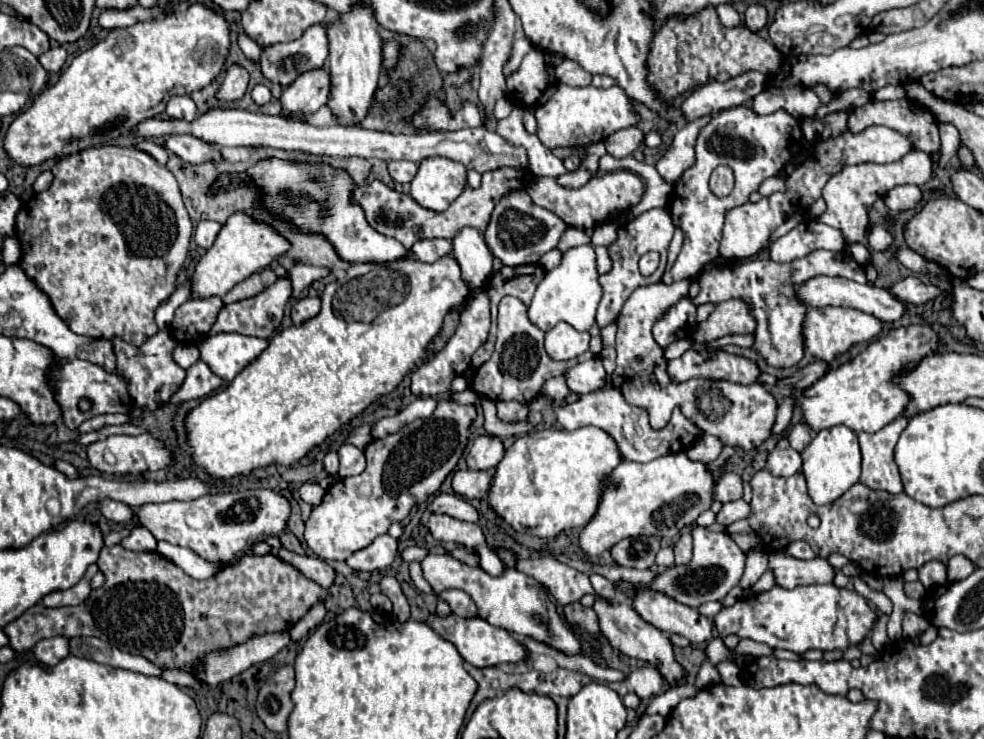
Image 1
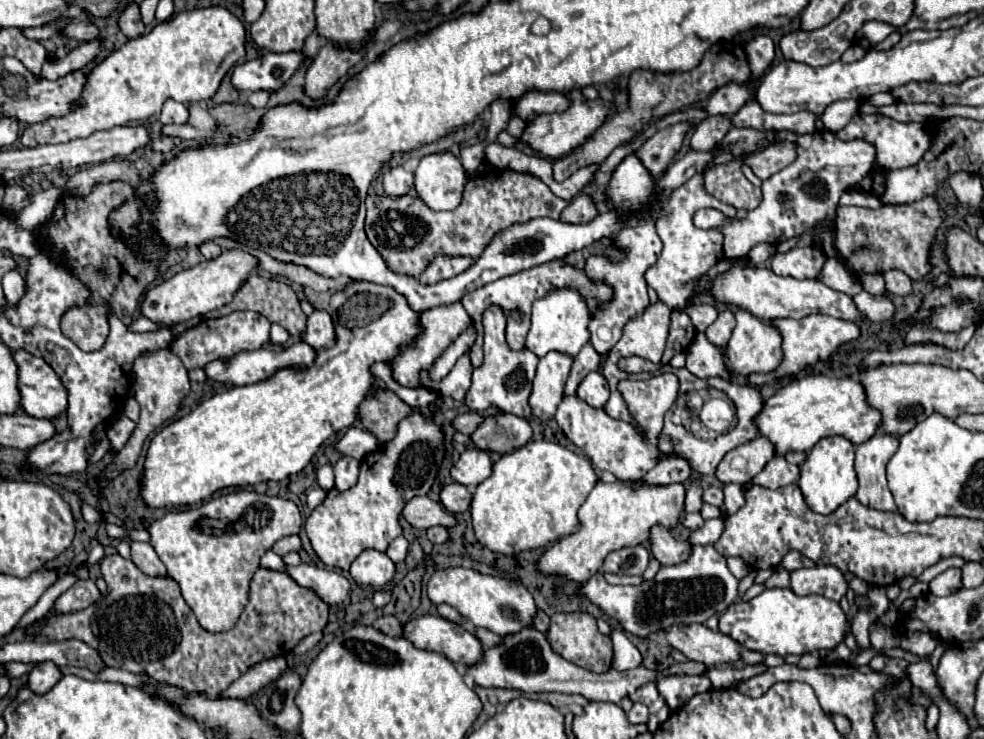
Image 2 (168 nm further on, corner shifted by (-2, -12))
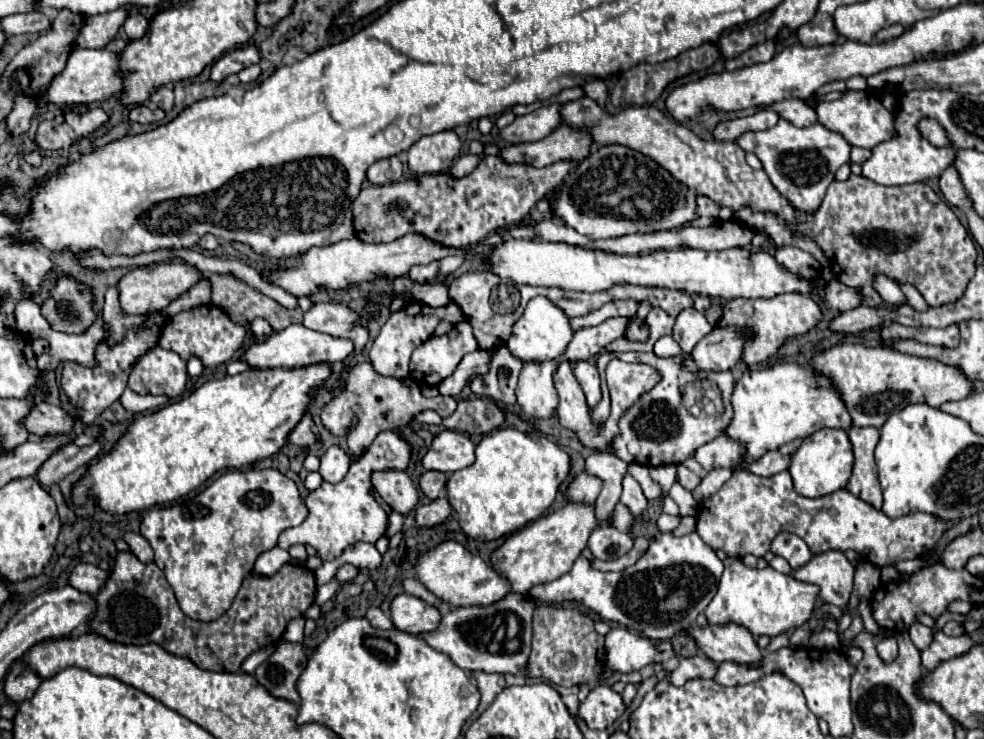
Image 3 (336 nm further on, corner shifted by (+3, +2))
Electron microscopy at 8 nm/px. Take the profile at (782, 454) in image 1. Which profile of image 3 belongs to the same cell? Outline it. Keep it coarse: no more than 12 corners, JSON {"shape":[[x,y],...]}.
{"shape":[[779,450],[763,454],[747,470],[773,476],[789,468],[789,456]]}

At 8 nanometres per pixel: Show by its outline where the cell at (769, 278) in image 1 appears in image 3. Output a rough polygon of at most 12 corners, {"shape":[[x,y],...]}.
{"shape":[[715,326],[683,358],[689,372],[731,370],[743,332]]}

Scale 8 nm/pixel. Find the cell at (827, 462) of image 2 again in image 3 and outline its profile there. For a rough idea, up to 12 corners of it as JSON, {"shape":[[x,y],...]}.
{"shape":[[843,430],[803,440],[789,474],[797,494],[845,488],[853,450]]}

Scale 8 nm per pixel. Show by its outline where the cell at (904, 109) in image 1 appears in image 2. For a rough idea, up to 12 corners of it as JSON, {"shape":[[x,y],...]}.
{"shape":[[856,114],[836,134],[876,146],[880,168],[918,164],[932,146],[920,122]]}

